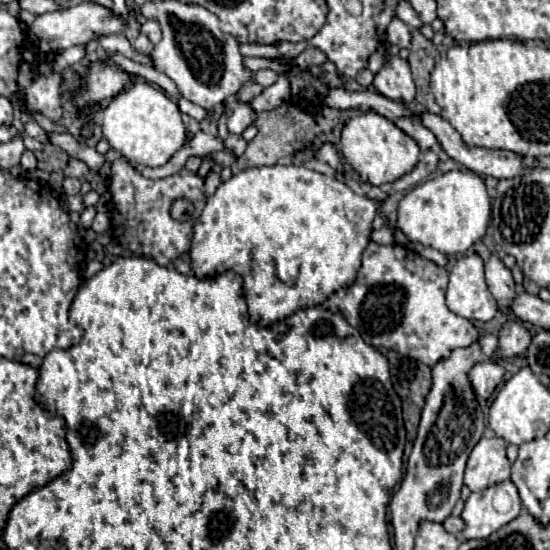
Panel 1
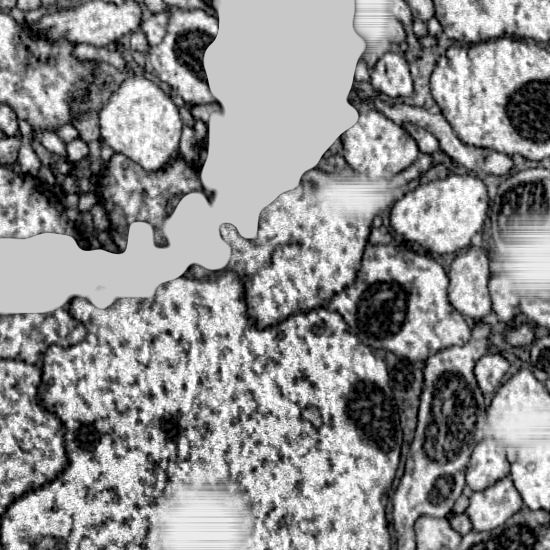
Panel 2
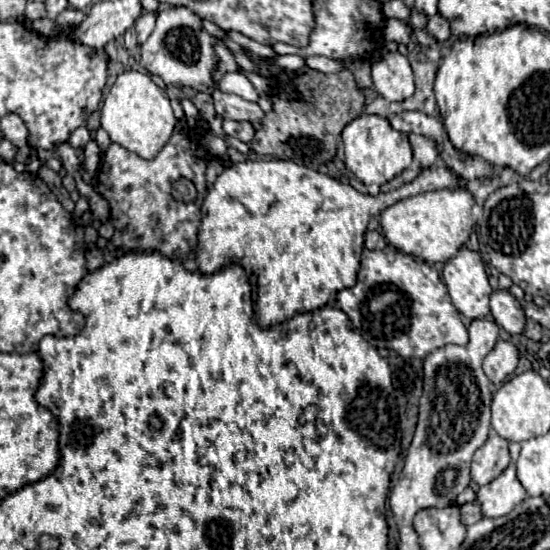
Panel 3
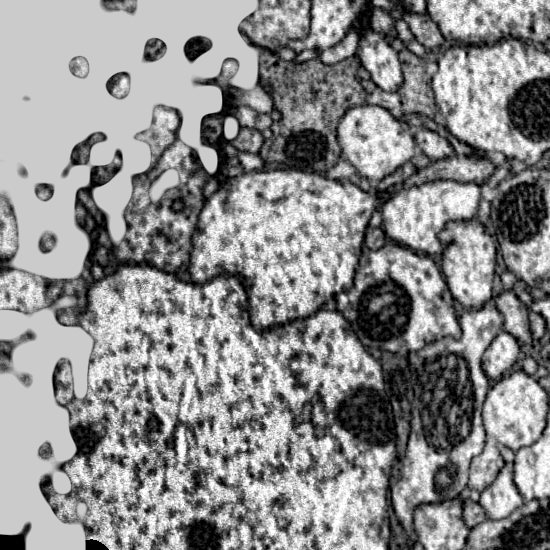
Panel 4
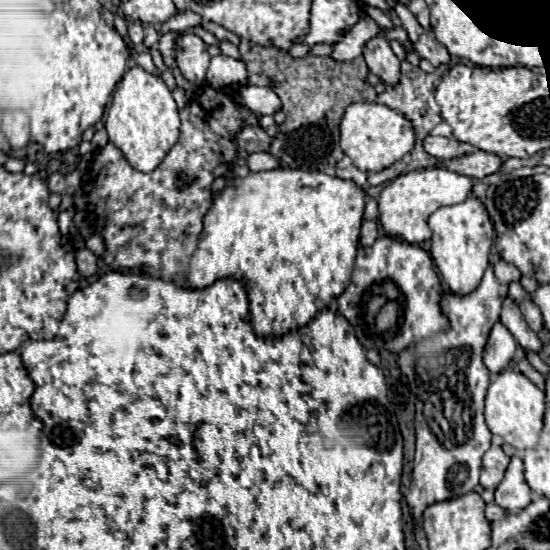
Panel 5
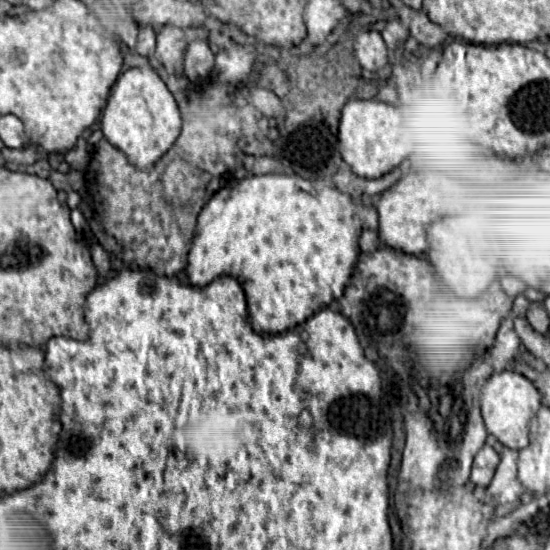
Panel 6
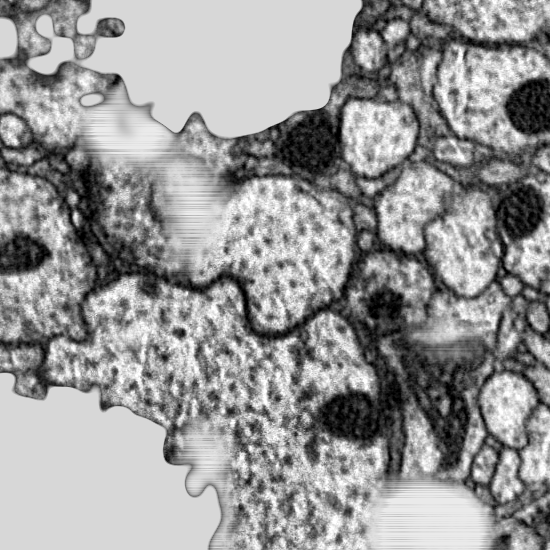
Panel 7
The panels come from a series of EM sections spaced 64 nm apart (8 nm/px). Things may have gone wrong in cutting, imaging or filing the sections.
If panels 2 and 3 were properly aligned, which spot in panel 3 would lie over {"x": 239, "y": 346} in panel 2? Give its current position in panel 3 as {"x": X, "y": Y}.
{"x": 242, "y": 346}

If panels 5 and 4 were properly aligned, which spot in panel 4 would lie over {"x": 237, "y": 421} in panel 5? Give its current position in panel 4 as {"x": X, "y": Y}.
{"x": 229, "y": 420}

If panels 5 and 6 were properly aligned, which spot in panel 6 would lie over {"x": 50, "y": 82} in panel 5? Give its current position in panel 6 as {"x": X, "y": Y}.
{"x": 36, "y": 89}

